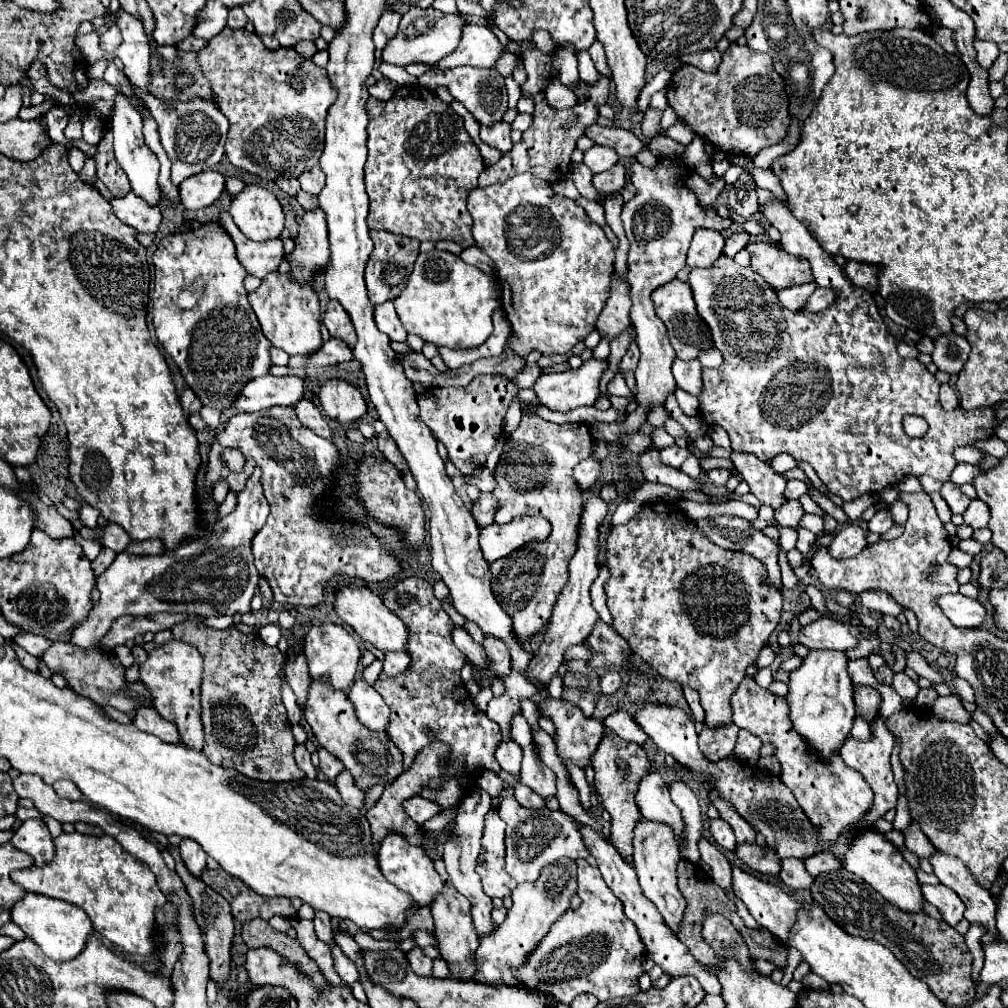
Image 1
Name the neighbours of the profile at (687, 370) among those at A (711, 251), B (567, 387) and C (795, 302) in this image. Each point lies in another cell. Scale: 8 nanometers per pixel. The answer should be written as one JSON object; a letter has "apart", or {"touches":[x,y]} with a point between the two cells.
{"A":"apart","B":"apart","C":"apart"}

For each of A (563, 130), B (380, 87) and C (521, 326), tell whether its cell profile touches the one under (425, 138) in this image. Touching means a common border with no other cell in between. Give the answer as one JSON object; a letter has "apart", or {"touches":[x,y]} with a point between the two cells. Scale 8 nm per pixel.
{"A":{"touches":[478,176]},"B":{"touches":[382,99]},"C":{"touches":[470,215]}}

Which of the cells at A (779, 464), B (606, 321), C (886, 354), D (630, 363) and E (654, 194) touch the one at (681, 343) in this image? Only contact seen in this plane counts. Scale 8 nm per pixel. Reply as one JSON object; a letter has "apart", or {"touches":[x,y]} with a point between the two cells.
{"A":"apart","B":"apart","C":{"touches":[700,315]},"D":"apart","E":{"touches":[660,317]}}

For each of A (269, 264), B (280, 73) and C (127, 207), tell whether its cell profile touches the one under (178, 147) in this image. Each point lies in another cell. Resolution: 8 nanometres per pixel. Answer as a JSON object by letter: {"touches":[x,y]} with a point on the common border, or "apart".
{"A":"apart","B":{"touches":[228,123]},"C":"apart"}

